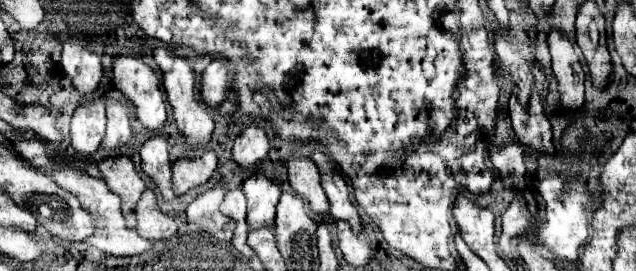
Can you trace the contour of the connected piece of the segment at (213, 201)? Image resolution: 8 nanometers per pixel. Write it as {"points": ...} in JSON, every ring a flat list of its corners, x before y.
{"points":[[215,186,213,190,207,190,199,194,189,206,187,206,187,218,193,220,201,230,207,230,207,234,215,236,217,240,229,242,233,232,225,227,227,217,219,212,219,204,223,202,225,190,221,186]]}

